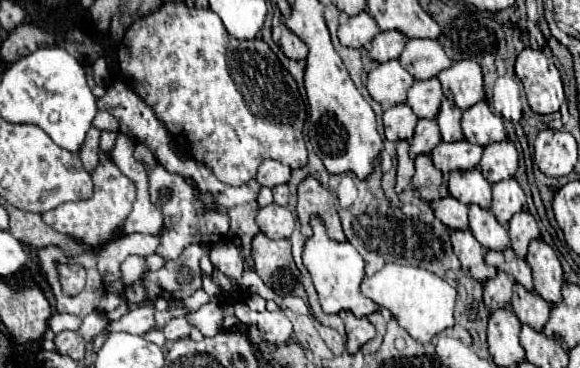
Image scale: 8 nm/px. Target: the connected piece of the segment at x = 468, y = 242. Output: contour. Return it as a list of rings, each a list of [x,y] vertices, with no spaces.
[[[450,230],[450,240],[454,246],[454,254],[458,256],[462,268],[466,268],[476,280],[484,282],[496,276],[496,268],[484,262],[484,246],[476,242],[470,230]]]

